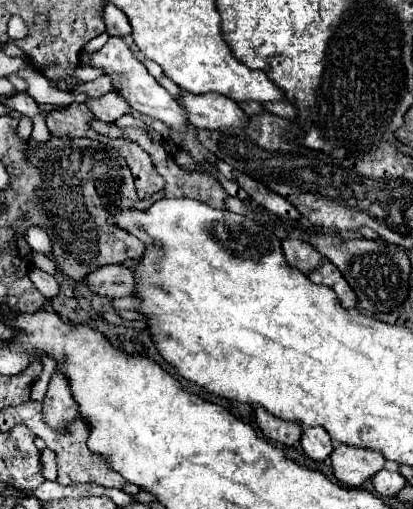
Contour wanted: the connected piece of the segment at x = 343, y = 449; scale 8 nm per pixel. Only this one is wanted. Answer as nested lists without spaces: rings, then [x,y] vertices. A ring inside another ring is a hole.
[[[337,444],[331,454],[331,464],[337,480],[341,480],[345,486],[359,488],[367,478],[383,468],[385,458],[377,450]]]

